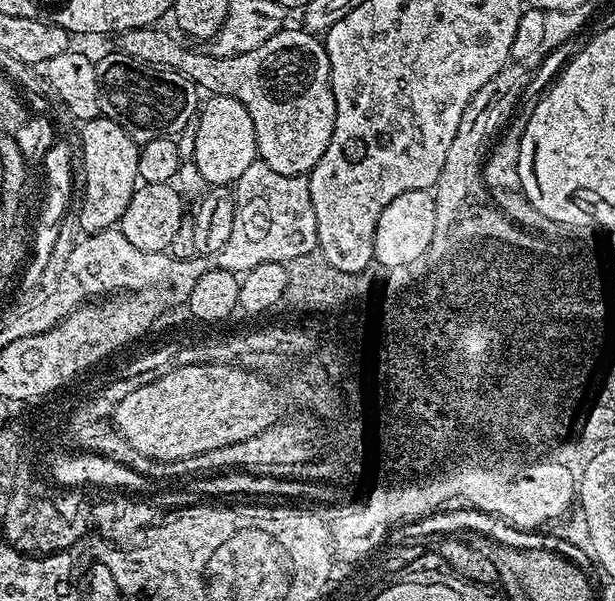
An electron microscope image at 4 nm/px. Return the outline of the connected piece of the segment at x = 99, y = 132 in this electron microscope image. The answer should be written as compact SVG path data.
M98 116L94 119L90 119L89 121L83 122L79 126L80 128L80 149L78 145L78 153L84 156L84 164L82 164L82 170L86 172L88 177L88 203L85 208L84 220L82 224L80 224L79 228L83 230L85 234L91 234L100 232L103 229L113 228L117 223L122 219L122 215L126 211L126 203L130 203L130 199L132 198L133 191L138 188L138 155L140 154L140 146L137 145L134 139L130 139L130 135L124 130L122 127L118 127L118 123L114 123L109 117L106 116Z

